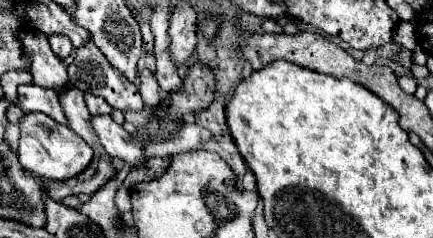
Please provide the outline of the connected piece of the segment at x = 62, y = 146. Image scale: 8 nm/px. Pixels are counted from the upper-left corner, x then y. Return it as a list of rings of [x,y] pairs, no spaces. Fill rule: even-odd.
[[[38,112],[26,114],[20,124],[20,130],[22,130],[20,148],[18,148],[20,164],[34,176],[54,180],[54,182],[68,180],[84,172],[94,156],[94,150],[80,136],[76,136],[76,132],[72,132],[68,126],[58,126],[52,118],[44,114]]]

